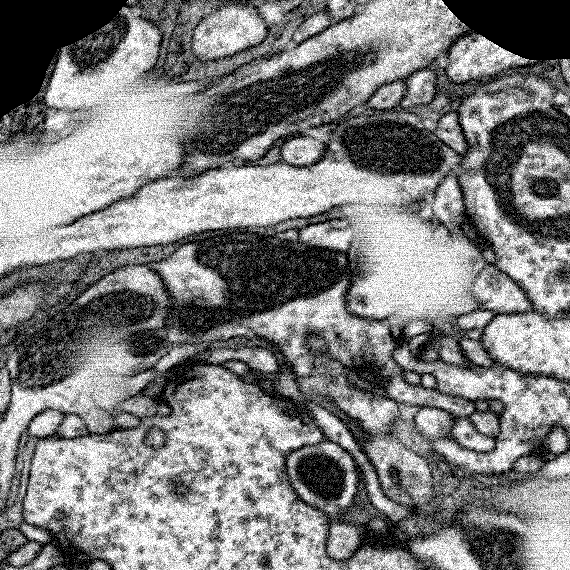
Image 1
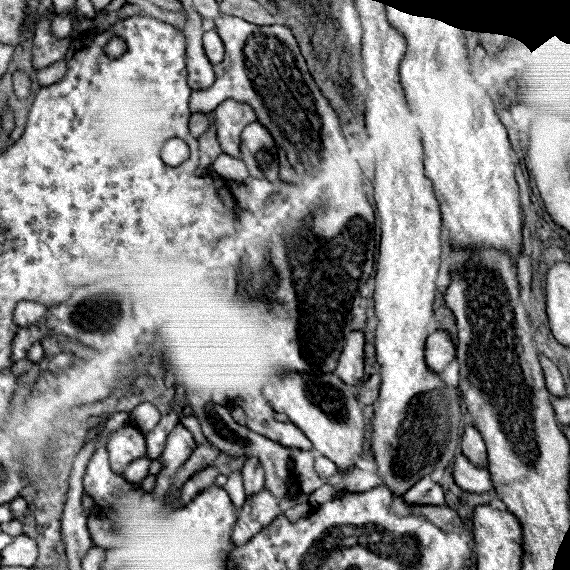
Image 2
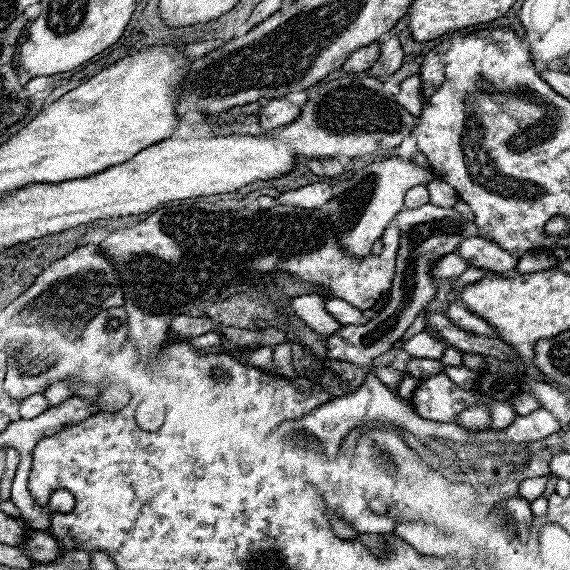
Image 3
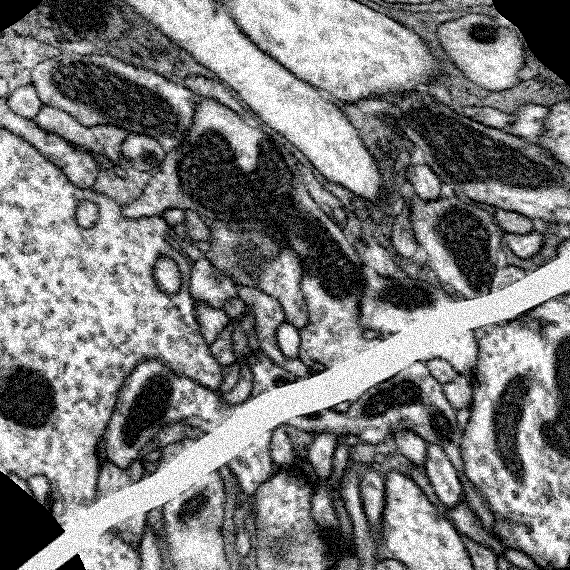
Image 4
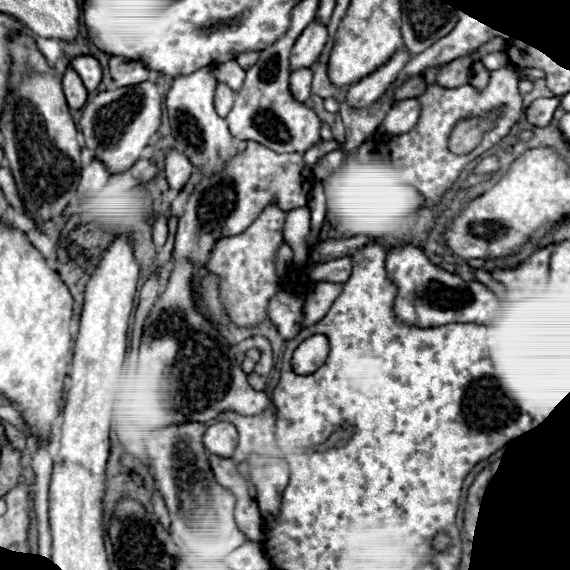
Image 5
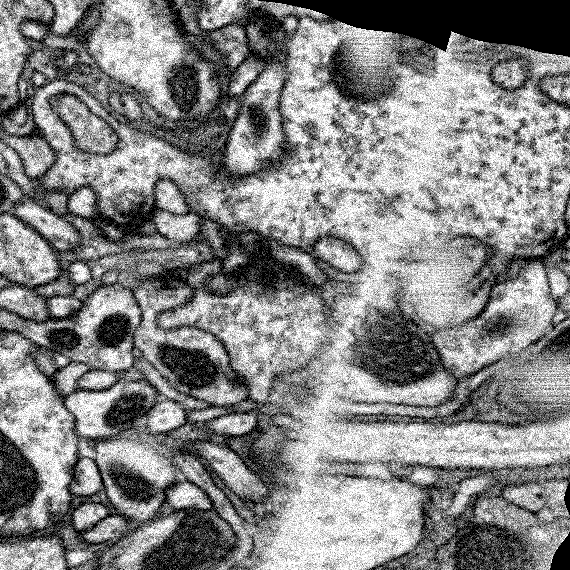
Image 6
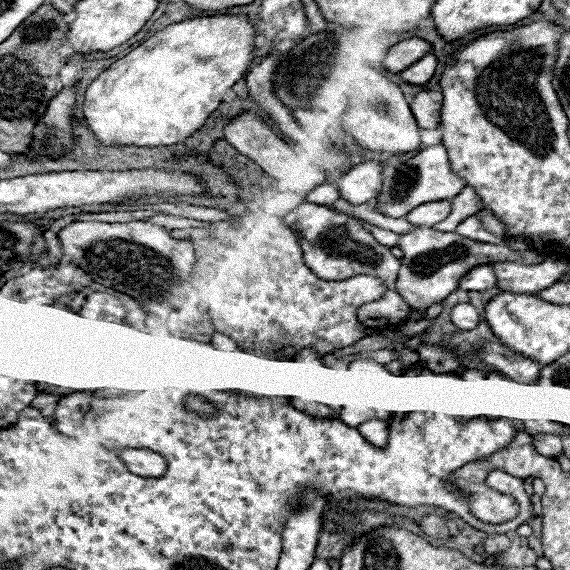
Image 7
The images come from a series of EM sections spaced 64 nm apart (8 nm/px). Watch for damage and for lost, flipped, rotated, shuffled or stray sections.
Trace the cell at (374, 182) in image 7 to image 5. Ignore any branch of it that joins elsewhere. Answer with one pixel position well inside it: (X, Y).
(179, 169)

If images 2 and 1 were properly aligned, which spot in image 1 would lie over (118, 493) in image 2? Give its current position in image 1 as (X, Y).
(513, 432)

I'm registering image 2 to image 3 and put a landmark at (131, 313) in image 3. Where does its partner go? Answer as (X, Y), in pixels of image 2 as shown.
(269, 179)

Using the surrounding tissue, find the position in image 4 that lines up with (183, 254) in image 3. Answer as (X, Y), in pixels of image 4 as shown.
(248, 181)

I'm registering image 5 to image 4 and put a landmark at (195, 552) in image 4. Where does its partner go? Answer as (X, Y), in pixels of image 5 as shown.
(511, 204)

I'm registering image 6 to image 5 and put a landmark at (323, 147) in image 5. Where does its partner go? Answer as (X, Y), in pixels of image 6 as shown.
(129, 273)

